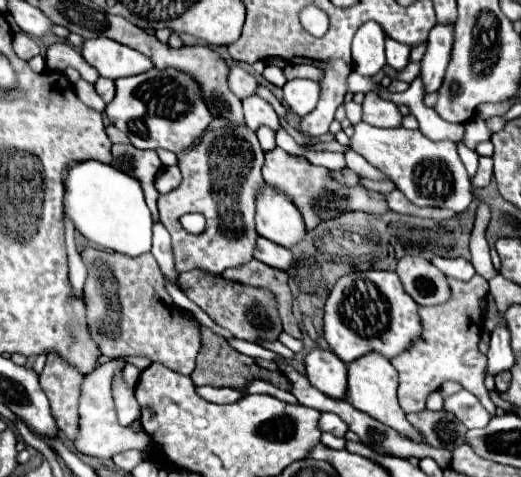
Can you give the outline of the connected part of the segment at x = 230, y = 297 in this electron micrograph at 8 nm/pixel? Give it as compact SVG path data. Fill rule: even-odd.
M200 270L180 274L178 282L184 288L184 294L196 306L200 306L218 326L230 330L234 338L240 338L246 342L258 342L260 338L274 342L284 332L282 322L280 322L280 312L276 306L276 298L274 298L274 294L270 294L264 288L240 286L236 282L224 282L220 276L204 274ZM252 318L254 318L254 322L252 322ZM256 322L262 322L262 334L260 334L260 328Z

